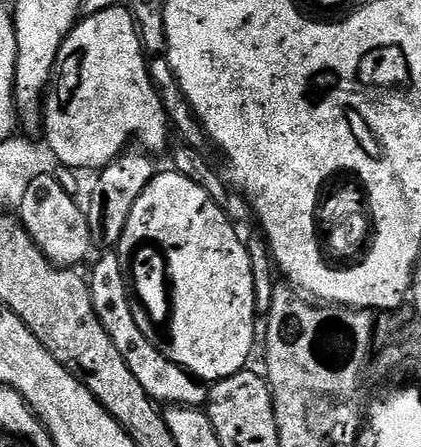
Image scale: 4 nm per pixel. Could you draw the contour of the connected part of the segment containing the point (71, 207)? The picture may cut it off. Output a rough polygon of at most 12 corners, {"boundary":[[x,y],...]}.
{"boundary":[[52,174],[31,180],[19,221],[48,262],[91,251],[88,213]]}

